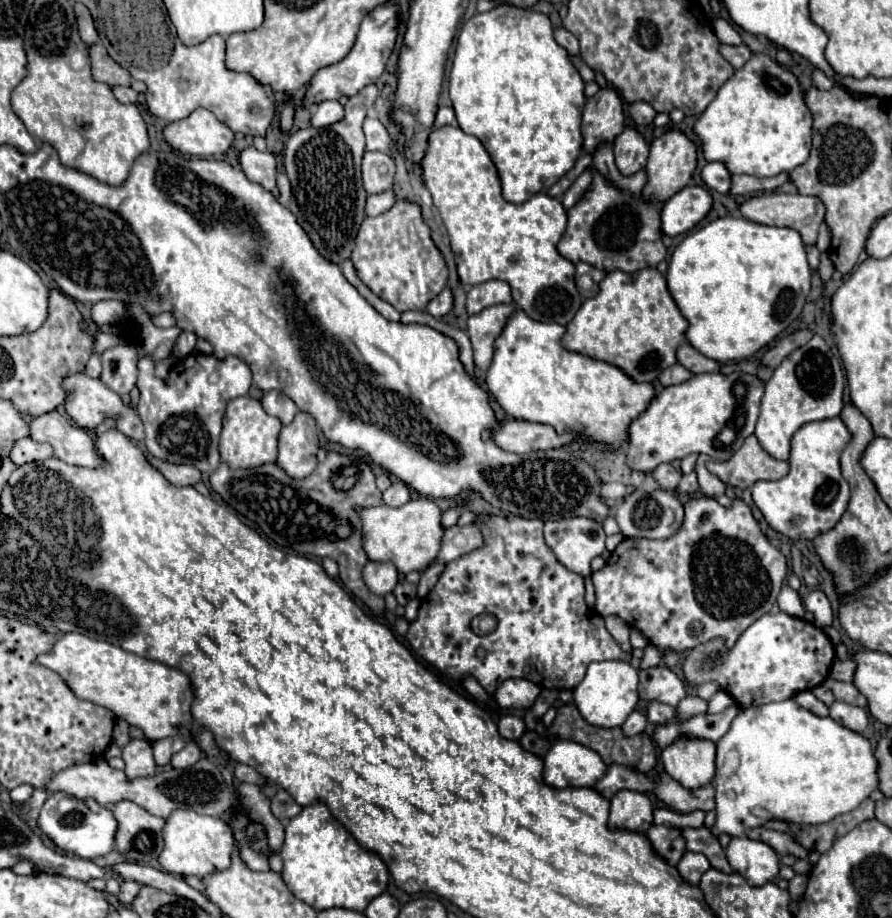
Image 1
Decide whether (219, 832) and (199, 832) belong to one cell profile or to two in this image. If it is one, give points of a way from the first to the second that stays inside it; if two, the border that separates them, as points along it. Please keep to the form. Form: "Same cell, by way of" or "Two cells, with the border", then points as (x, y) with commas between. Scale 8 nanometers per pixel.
Same cell, by way of (210, 828)

